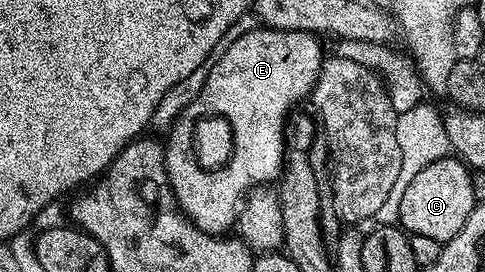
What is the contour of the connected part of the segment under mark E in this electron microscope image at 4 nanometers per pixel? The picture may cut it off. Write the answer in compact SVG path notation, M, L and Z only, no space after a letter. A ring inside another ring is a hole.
M258 26L252 32L235 38L230 44L224 45L225 53L212 61L213 69L211 64L197 100L191 102L191 106L187 106L187 110L179 113L177 119L169 125L169 137L164 137L163 140L169 183L173 186L177 204L185 217L199 230L212 236L228 233L237 223L239 205L246 193L258 186L272 185L282 175L287 153L287 121L290 113L300 105L297 104L300 100L310 99L313 87L317 84L323 63L320 42L322 43L311 32L288 32L264 26ZM210 114L222 116L235 129L233 156L221 169L204 169L196 160L196 150L193 147L194 121Z

